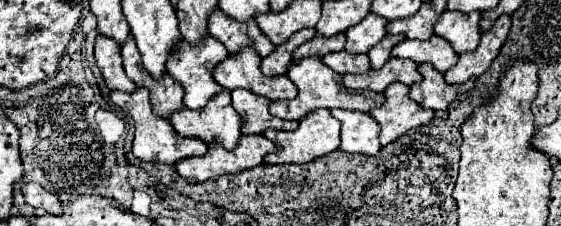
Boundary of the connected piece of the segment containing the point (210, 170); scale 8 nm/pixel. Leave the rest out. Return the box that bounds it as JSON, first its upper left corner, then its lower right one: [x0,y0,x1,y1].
[175,135,275,181]

